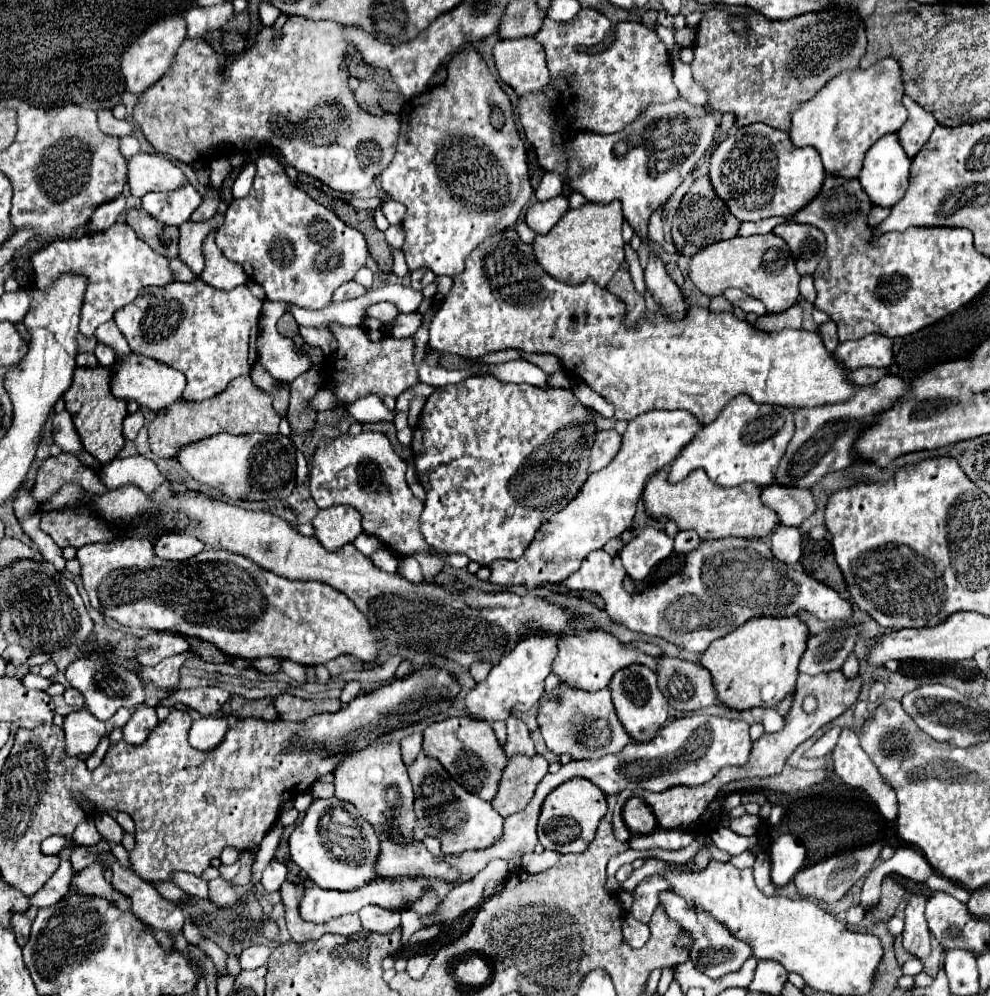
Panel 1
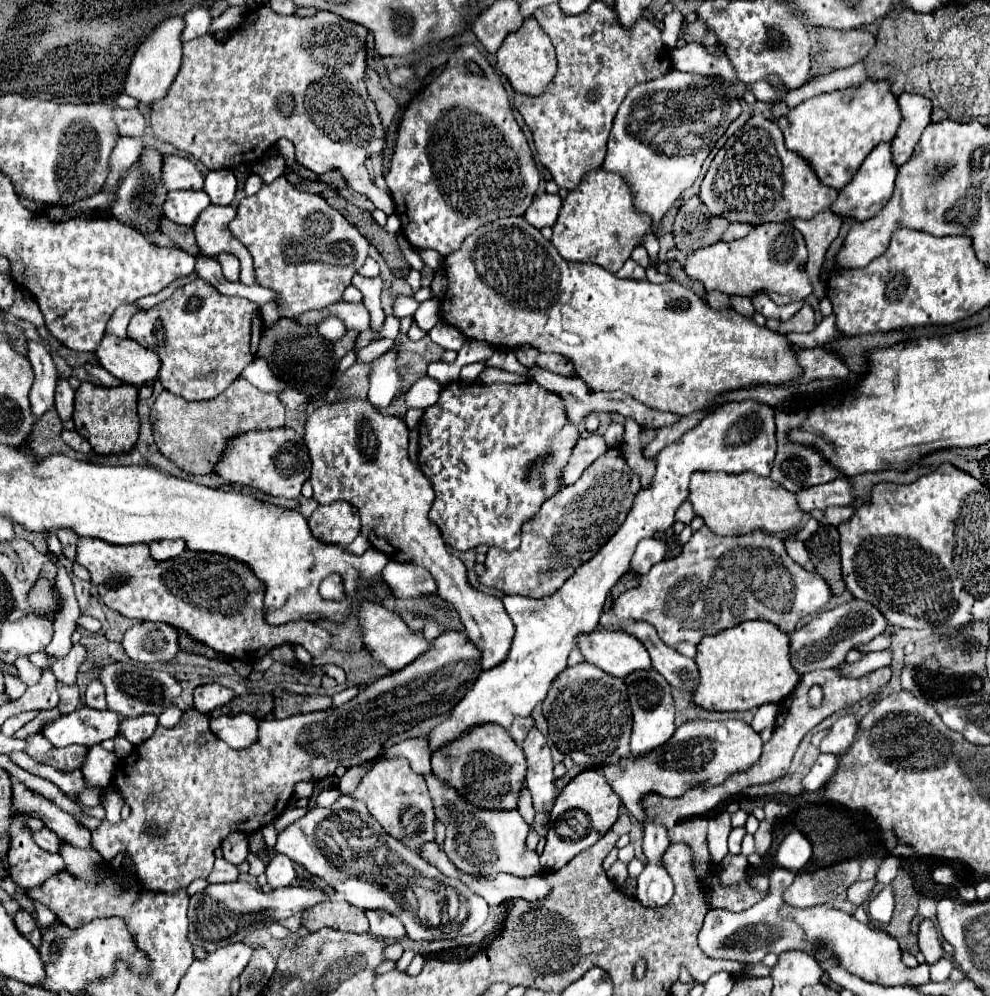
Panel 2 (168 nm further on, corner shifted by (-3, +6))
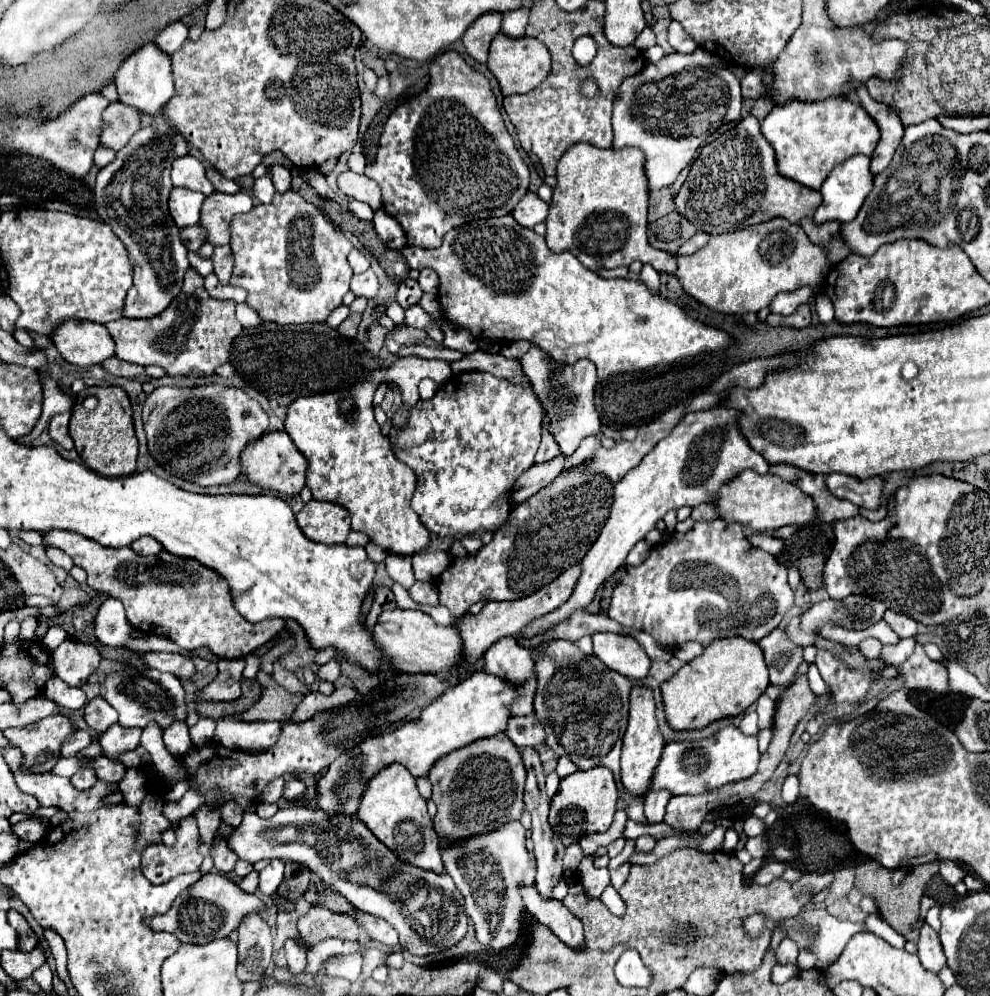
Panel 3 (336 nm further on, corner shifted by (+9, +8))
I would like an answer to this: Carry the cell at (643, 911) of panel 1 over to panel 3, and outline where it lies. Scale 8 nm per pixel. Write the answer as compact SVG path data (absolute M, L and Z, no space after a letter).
M654 789L652 793L646 795L644 799L644 813L648 817L650 823L660 823L664 819L664 813L666 813L666 805L670 801L672 793L668 789Z

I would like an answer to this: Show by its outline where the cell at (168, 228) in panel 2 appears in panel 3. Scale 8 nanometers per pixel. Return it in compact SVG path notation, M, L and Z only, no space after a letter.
M194 225L194 227L186 227L186 229L182 229L182 239L184 239L184 243L188 245L188 249L190 251L194 251L194 253L198 253L198 249L206 243L206 231L200 227L200 225Z

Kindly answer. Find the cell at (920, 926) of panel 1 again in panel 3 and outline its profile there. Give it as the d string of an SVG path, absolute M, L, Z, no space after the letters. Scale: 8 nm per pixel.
M924 925L920 931L920 941L918 941L918 957L924 965L924 969L938 973L942 967L946 967L946 955L940 945L938 933L930 927Z

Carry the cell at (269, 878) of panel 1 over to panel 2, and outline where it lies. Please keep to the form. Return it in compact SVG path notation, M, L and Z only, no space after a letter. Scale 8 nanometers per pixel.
M270 855L268 867L266 867L266 877L268 877L268 887L270 889L278 889L278 887L288 887L296 873L292 867L292 861L286 855Z

